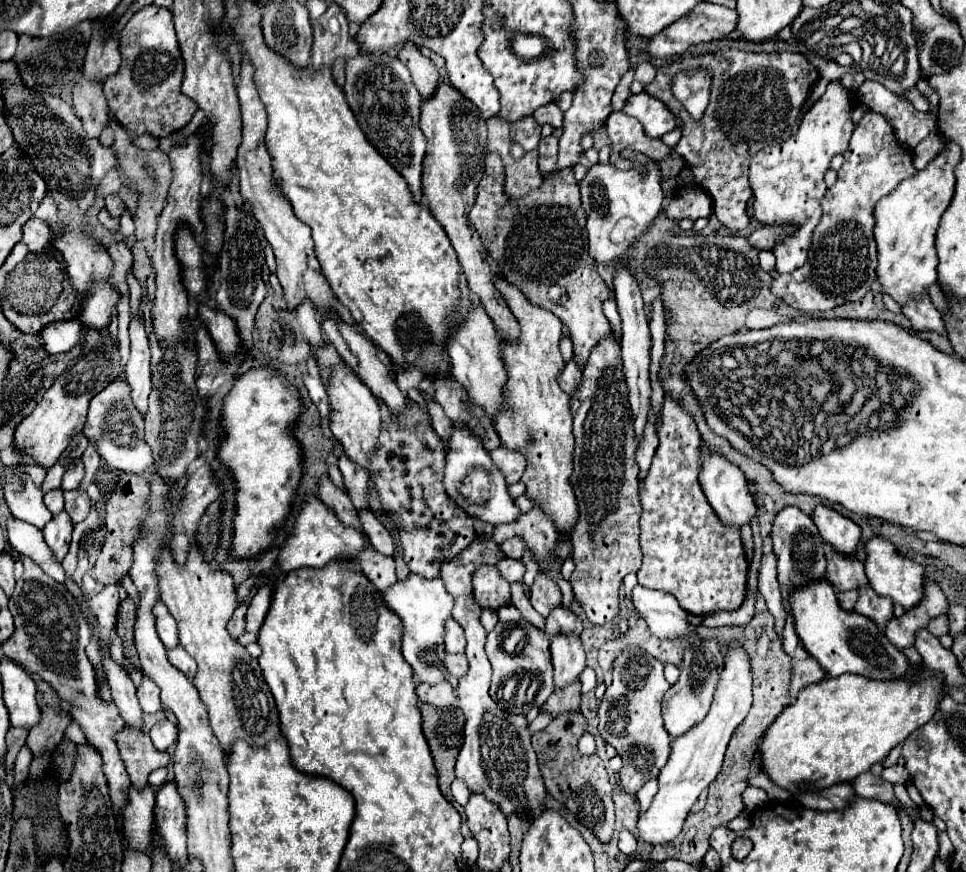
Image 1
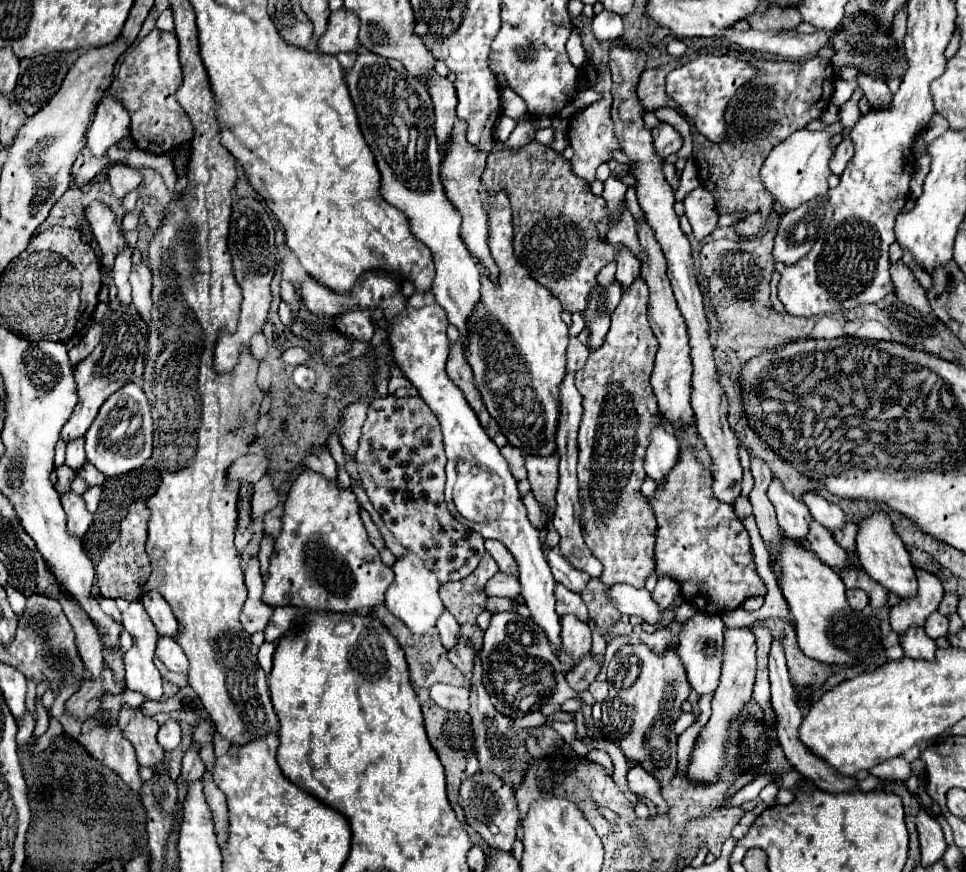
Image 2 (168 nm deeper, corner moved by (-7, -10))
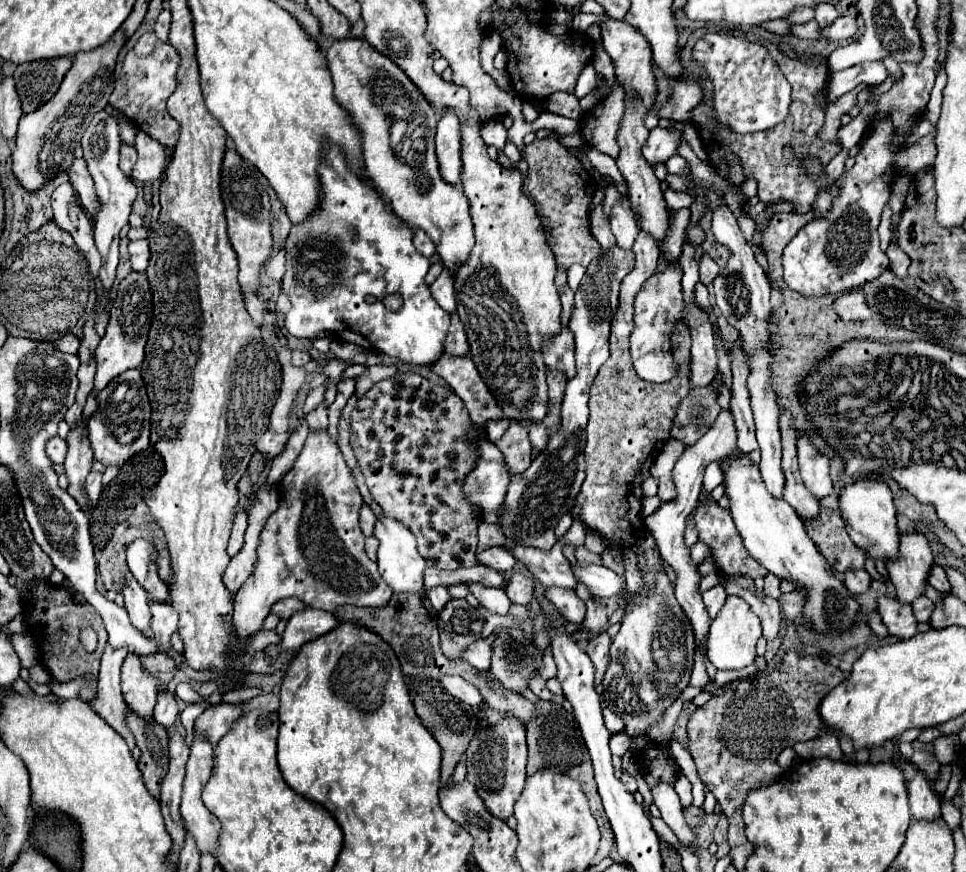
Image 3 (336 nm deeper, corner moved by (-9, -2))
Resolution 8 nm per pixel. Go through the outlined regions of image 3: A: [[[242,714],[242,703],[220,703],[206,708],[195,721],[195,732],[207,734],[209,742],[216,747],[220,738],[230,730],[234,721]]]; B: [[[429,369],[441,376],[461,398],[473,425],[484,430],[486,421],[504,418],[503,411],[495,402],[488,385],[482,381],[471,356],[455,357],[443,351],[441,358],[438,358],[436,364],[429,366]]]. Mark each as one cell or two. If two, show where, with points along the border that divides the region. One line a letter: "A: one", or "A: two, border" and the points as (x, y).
A: one
B: one

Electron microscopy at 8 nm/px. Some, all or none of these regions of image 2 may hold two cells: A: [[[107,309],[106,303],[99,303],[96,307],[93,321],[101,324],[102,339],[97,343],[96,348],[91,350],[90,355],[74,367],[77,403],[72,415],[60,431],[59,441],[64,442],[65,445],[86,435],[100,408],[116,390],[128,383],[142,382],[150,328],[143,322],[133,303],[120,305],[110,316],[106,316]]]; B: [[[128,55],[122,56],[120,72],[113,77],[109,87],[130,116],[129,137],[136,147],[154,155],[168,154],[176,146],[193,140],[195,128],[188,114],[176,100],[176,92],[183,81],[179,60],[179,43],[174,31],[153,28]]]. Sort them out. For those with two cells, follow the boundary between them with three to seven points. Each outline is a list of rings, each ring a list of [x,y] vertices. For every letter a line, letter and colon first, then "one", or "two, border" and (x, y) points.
A: one
B: one

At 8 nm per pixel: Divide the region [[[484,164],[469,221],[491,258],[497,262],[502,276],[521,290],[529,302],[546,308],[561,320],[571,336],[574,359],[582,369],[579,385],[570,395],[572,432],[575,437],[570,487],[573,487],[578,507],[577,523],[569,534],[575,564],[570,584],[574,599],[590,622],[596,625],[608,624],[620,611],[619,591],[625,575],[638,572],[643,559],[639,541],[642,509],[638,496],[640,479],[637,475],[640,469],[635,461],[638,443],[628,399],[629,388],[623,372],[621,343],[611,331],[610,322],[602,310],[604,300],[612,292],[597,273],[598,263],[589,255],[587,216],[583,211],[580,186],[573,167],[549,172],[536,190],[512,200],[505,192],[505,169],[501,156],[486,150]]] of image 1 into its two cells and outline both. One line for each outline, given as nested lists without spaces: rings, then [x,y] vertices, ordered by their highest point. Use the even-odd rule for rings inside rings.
[[[486,150],[484,164],[469,221],[478,232],[491,258],[497,262],[502,276],[521,290],[529,302],[546,308],[561,320],[571,336],[574,359],[582,369],[591,349],[611,331],[602,305],[612,292],[597,273],[598,263],[589,255],[587,216],[583,211],[580,186],[574,176],[573,167],[549,172],[536,190],[512,200],[505,192],[505,169],[501,156],[497,152]]]
[[[609,331],[586,357],[579,385],[570,395],[572,432],[575,437],[570,487],[573,487],[578,507],[577,523],[573,525],[572,533],[569,534],[573,545],[572,559],[575,564],[570,584],[574,599],[580,604],[584,615],[596,625],[611,623],[618,616],[619,591],[623,579],[626,574],[638,572],[643,559],[639,541],[642,509],[638,496],[640,479],[637,475],[640,469],[635,461],[638,443],[628,395],[629,388],[623,372],[621,343],[617,335]]]

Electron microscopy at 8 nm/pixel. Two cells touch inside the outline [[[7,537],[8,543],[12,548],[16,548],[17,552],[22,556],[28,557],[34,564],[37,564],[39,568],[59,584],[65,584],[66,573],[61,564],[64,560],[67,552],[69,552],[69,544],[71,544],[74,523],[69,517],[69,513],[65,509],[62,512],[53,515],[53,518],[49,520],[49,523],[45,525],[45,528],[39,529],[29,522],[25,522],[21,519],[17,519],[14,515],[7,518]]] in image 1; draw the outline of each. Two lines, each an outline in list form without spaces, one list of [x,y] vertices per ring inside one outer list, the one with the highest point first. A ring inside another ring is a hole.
[[[65,509],[53,515],[45,528],[42,528],[45,543],[53,551],[53,555],[57,557],[57,560],[64,560],[63,558],[69,552],[73,529],[74,523]]]
[[[14,515],[7,518],[8,543],[22,556],[28,557],[34,564],[59,584],[65,584],[66,573],[60,560],[53,555],[53,551],[45,543],[42,529],[33,524],[17,519]]]

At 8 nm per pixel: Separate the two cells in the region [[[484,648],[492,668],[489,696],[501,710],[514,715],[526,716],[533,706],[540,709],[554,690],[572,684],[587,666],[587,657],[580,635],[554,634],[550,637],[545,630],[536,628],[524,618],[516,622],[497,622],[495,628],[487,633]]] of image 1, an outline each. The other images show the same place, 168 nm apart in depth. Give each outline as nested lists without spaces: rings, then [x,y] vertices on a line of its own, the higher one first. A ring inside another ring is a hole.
[[[524,618],[516,622],[497,622],[487,633],[485,653],[491,663],[492,675],[489,696],[505,712],[526,716],[537,706],[539,709],[555,690],[554,668],[550,656],[550,636]]]
[[[554,634],[550,637],[549,650],[554,668],[555,690],[572,684],[587,666],[580,635]]]

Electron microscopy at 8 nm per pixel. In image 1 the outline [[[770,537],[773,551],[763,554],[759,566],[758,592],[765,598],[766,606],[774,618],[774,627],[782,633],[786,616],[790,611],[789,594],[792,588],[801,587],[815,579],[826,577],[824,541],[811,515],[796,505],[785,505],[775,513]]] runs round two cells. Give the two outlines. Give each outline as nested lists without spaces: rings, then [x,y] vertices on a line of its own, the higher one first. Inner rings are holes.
[[[785,505],[782,510],[775,513],[770,537],[773,541],[773,551],[778,558],[777,571],[782,588],[783,605],[789,612],[789,594],[792,588],[801,587],[815,579],[826,577],[824,541],[811,515],[805,514],[796,505]]]
[[[772,552],[762,555],[759,566],[758,592],[765,598],[766,606],[774,618],[774,627],[778,633],[782,633],[788,611],[783,605],[782,588],[778,579],[778,558]]]

